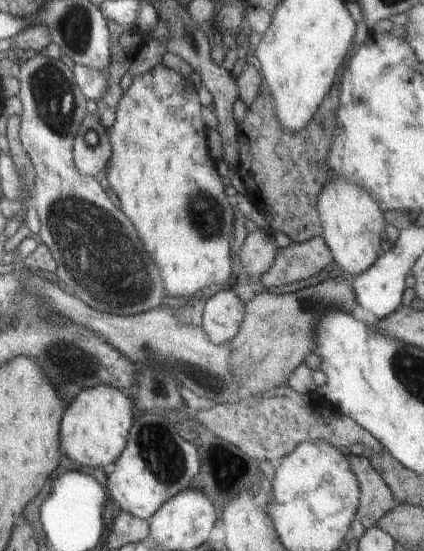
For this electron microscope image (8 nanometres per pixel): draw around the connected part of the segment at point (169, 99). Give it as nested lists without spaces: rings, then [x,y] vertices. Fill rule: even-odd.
[[[158,62],[150,69],[137,71],[128,90],[117,104],[115,121],[108,130],[112,158],[107,164],[107,179],[120,198],[122,212],[138,230],[146,252],[162,272],[164,290],[170,296],[197,297],[212,284],[224,287],[231,275],[234,211],[224,191],[227,181],[218,175],[215,160],[208,154],[208,128],[202,118],[202,103],[195,84]]]

